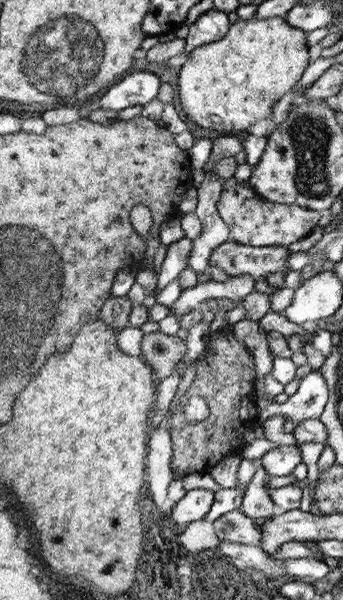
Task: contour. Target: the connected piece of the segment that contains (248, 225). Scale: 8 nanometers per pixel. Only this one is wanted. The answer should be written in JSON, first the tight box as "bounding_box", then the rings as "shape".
{"bounding_box":[217,182,324,247],"shape":[[[236,182],[221,192],[217,204],[219,215],[230,229],[230,240],[253,247],[288,246],[305,239],[319,223],[324,211],[295,204],[280,204],[259,197],[248,182]]]}

